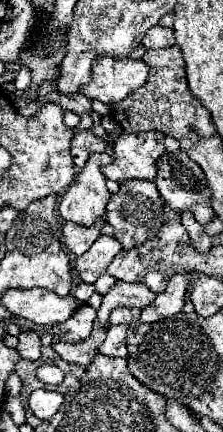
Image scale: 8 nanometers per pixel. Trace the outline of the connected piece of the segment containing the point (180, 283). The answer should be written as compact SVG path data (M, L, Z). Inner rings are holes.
M186 274L172 276L166 290L156 294L156 300L150 306L146 306L146 310L142 310L140 322L152 324L152 322L158 322L158 320L164 320L164 318L170 318L170 316L182 312L186 286L188 286Z

